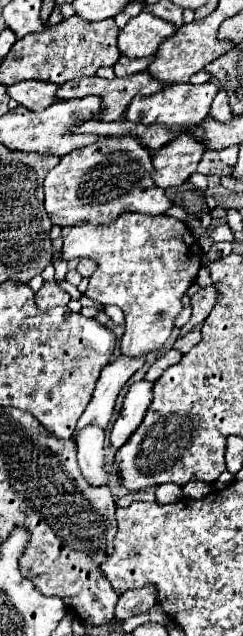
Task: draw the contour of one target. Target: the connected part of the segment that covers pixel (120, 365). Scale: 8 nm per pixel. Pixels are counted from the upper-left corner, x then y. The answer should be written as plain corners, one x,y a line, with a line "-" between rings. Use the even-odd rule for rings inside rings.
120,355
114,363
108,363
102,369
102,375
96,383
94,397
88,403
86,411
82,413
82,417
78,421
78,427
86,427
86,423
94,423
94,425
106,429
106,425
112,419
114,403
116,403
116,397
118,397
120,389
134,375
134,371
138,371
144,365
144,361
146,361
146,357

